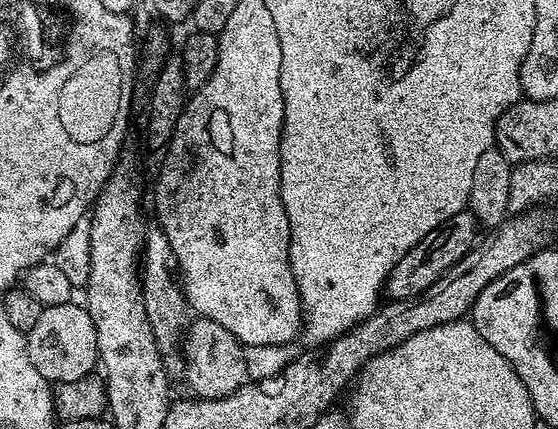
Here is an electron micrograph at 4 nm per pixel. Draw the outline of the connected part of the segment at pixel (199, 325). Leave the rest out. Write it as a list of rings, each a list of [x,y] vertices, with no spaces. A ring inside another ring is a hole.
[[[198,316],[186,328],[181,348],[185,351],[185,379],[196,398],[220,399],[230,396],[248,380],[247,356],[239,339],[217,321]]]

